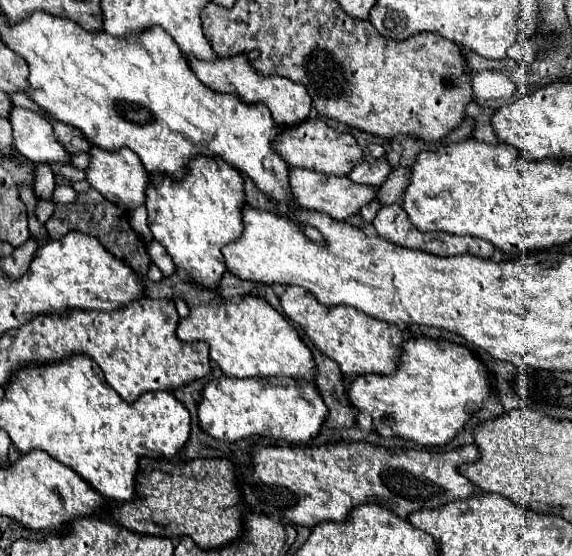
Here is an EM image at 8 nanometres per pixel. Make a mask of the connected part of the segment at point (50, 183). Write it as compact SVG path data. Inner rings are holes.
M37 166L35 170L35 198L37 200L51 200L53 188L55 188L55 174L49 166Z

